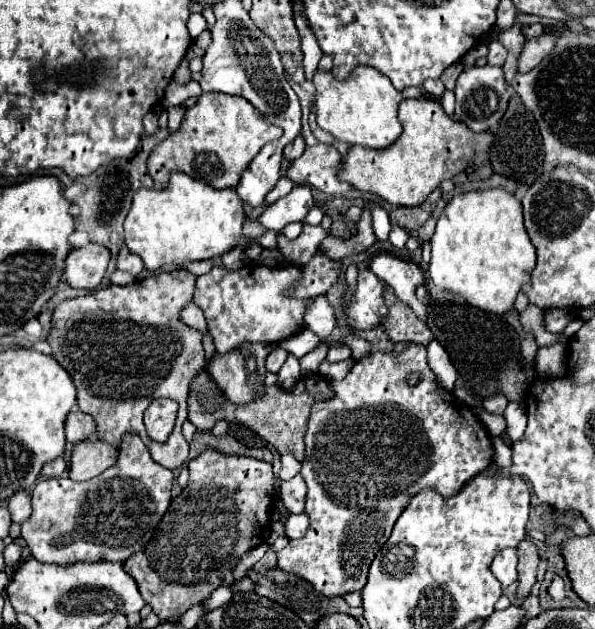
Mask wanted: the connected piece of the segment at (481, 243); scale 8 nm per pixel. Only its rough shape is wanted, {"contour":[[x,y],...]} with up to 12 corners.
{"contour":[[509,191],[455,195],[429,277],[503,315],[535,247]]}

